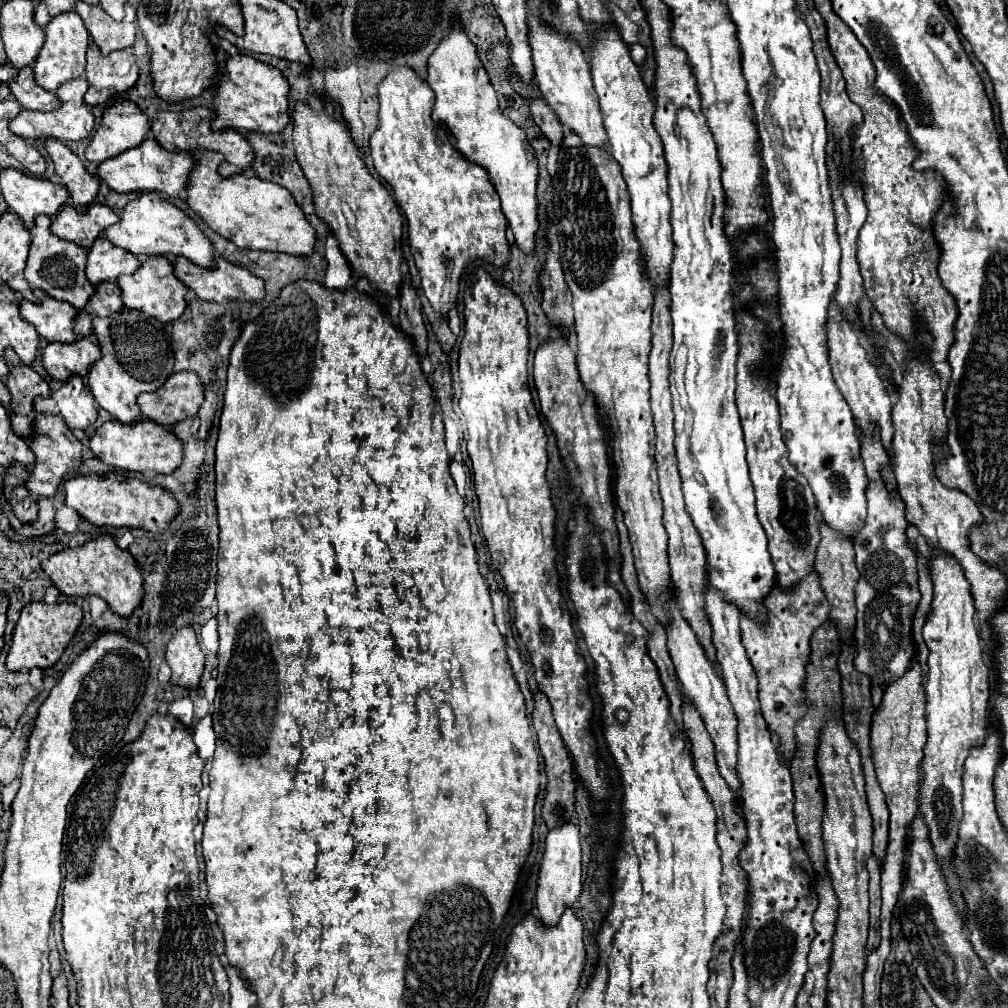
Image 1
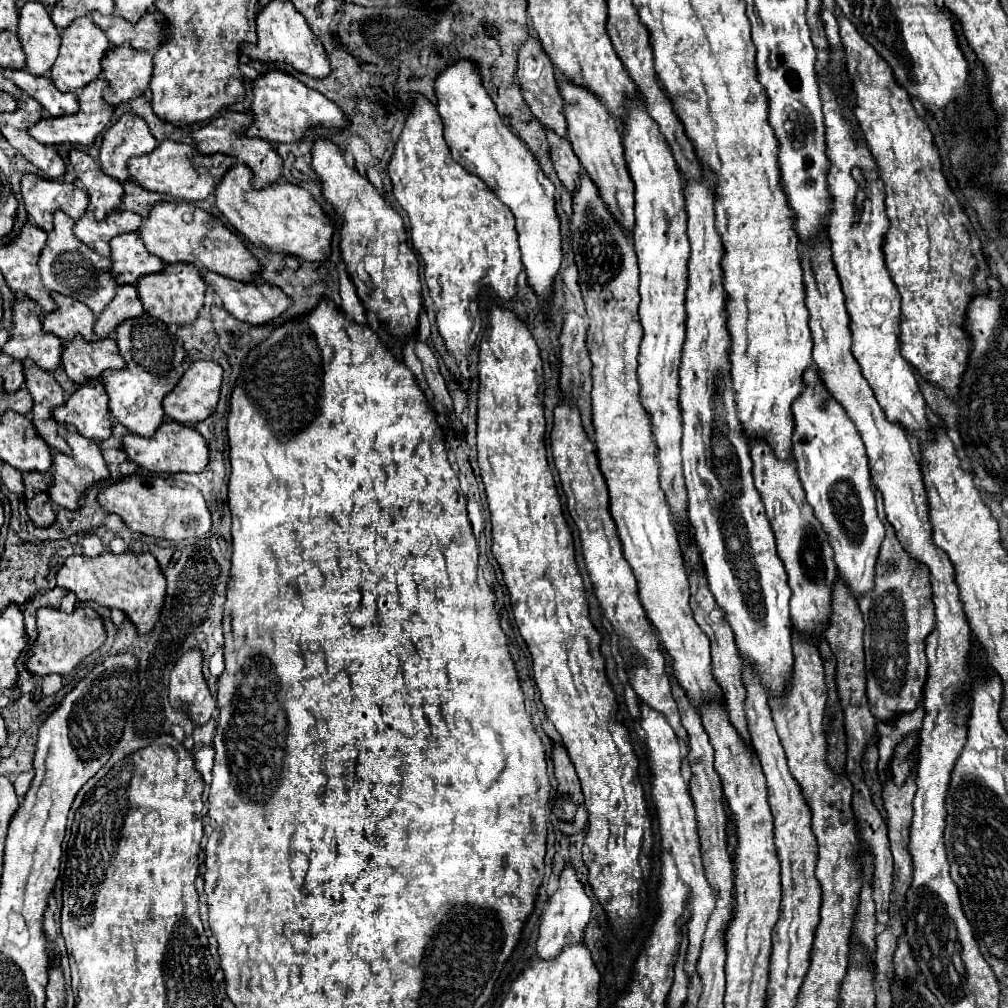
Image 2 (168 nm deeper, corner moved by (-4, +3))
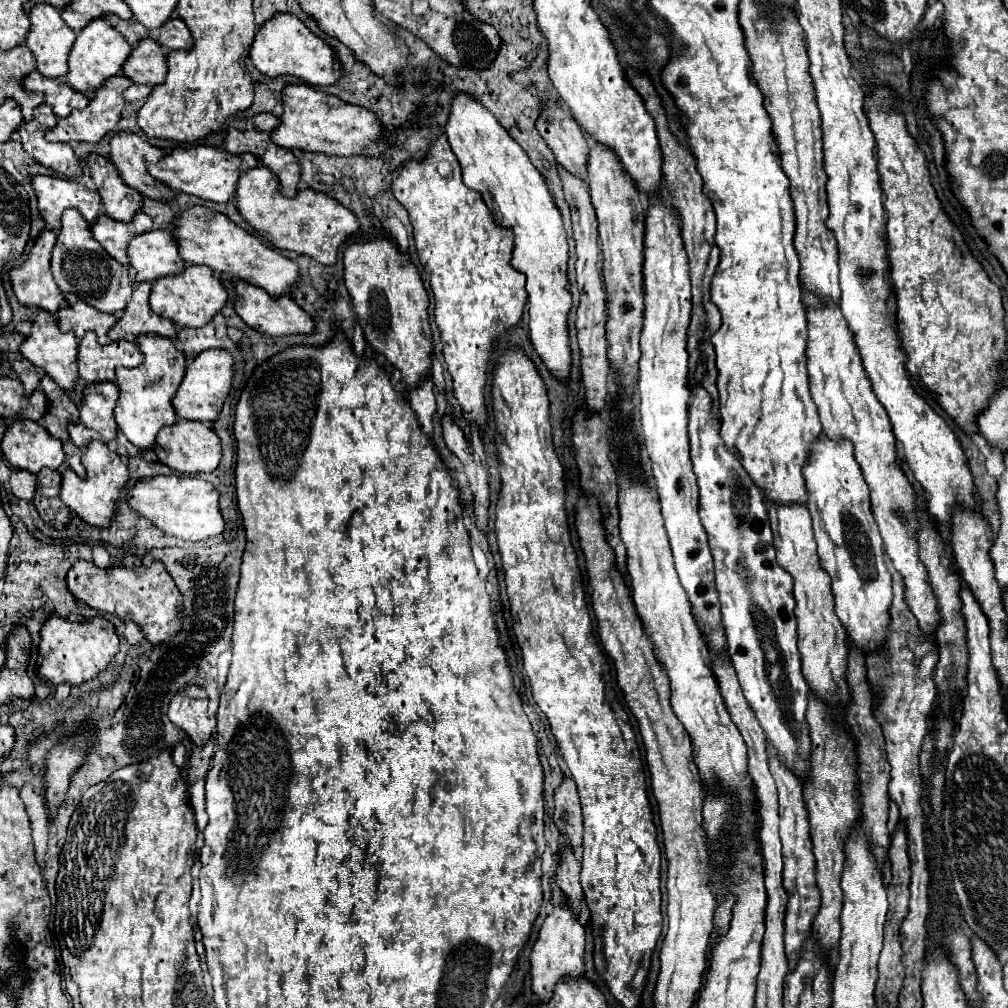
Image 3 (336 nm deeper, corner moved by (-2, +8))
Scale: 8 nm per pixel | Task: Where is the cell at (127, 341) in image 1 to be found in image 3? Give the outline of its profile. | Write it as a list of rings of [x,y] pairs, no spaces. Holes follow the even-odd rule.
[[[142,336],[138,340],[140,350],[144,352],[144,362],[138,368],[118,368],[116,370],[116,386],[120,388],[120,400],[116,404],[116,422],[124,436],[140,450],[156,448],[156,434],[164,426],[172,426],[176,422],[176,412],[172,408],[172,398],[184,378],[186,358],[174,346],[170,338],[162,336]]]

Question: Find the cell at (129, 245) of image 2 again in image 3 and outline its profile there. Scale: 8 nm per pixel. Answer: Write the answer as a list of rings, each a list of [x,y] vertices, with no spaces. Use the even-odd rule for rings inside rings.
[[[150,230],[136,236],[128,246],[128,258],[136,270],[136,282],[154,282],[186,268],[170,230]]]

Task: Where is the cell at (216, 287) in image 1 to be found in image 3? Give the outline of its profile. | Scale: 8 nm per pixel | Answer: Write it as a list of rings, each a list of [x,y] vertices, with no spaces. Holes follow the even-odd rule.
[[[242,280],[234,282],[236,288],[236,314],[254,330],[262,332],[262,334],[270,334],[270,336],[290,336],[290,334],[312,334],[314,332],[314,320],[308,312],[304,312],[290,296],[282,296],[282,298],[272,298],[266,290],[252,286],[252,284],[244,284]]]

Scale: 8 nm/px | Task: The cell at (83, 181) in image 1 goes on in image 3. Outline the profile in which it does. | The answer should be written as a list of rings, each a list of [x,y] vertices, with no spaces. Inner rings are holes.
[[[90,156],[88,166],[92,170],[92,178],[102,196],[104,210],[110,218],[128,222],[130,218],[134,218],[134,214],[142,210],[144,196],[124,184],[124,180],[118,176],[118,170],[108,158]]]

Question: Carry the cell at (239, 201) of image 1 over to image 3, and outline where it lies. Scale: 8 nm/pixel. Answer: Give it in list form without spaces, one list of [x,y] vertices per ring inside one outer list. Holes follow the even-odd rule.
[[[266,166],[248,170],[240,176],[236,204],[240,214],[254,226],[254,230],[276,248],[306,254],[324,266],[336,264],[338,248],[350,236],[360,236],[358,218],[338,200],[310,188],[300,190],[296,198],[286,198],[280,194],[278,176]]]

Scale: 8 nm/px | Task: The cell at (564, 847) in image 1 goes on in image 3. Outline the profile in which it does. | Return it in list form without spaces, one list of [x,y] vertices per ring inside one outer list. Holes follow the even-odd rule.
[[[554,908],[552,914],[544,920],[538,940],[530,954],[530,976],[532,976],[532,990],[538,996],[540,1004],[546,1004],[554,992],[554,986],[564,978],[580,978],[584,974],[584,926],[580,920],[566,908]]]

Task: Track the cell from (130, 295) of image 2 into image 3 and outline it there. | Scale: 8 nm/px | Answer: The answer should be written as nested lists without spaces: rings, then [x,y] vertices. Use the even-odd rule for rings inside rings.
[[[142,282],[136,286],[134,296],[130,298],[126,310],[122,312],[118,324],[108,334],[112,342],[118,342],[118,340],[136,342],[138,336],[142,334],[156,334],[164,338],[172,338],[178,334],[176,330],[172,330],[174,328],[172,320],[166,320],[150,310],[150,304],[148,304],[150,288],[152,288],[150,282],[148,284]]]

